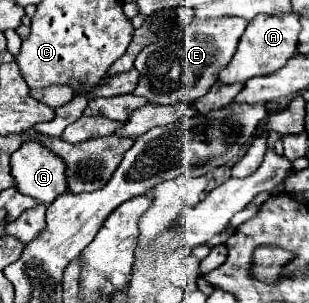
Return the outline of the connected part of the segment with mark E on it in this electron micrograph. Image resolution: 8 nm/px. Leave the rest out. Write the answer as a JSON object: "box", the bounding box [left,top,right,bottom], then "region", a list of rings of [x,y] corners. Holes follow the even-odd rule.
{"box":[136,16,248,104],"region":[[[224,16],[214,20],[196,20],[178,38],[166,38],[146,46],[136,58],[136,70],[140,72],[136,96],[144,96],[152,104],[174,104],[174,102],[196,102],[202,98],[218,78],[218,72],[230,62],[244,34],[248,20],[236,16]],[[180,70],[180,76],[178,76]]]}

